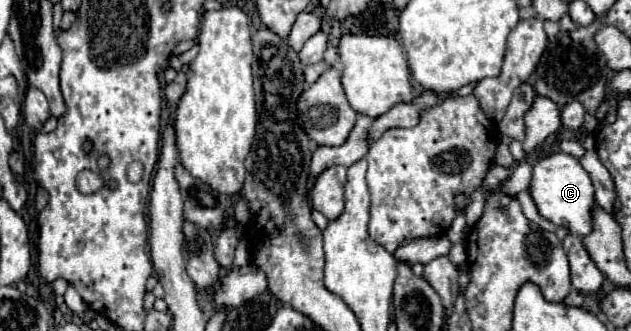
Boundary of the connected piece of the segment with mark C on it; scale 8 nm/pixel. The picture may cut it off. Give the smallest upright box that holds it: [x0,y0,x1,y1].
[529,152,597,236]

